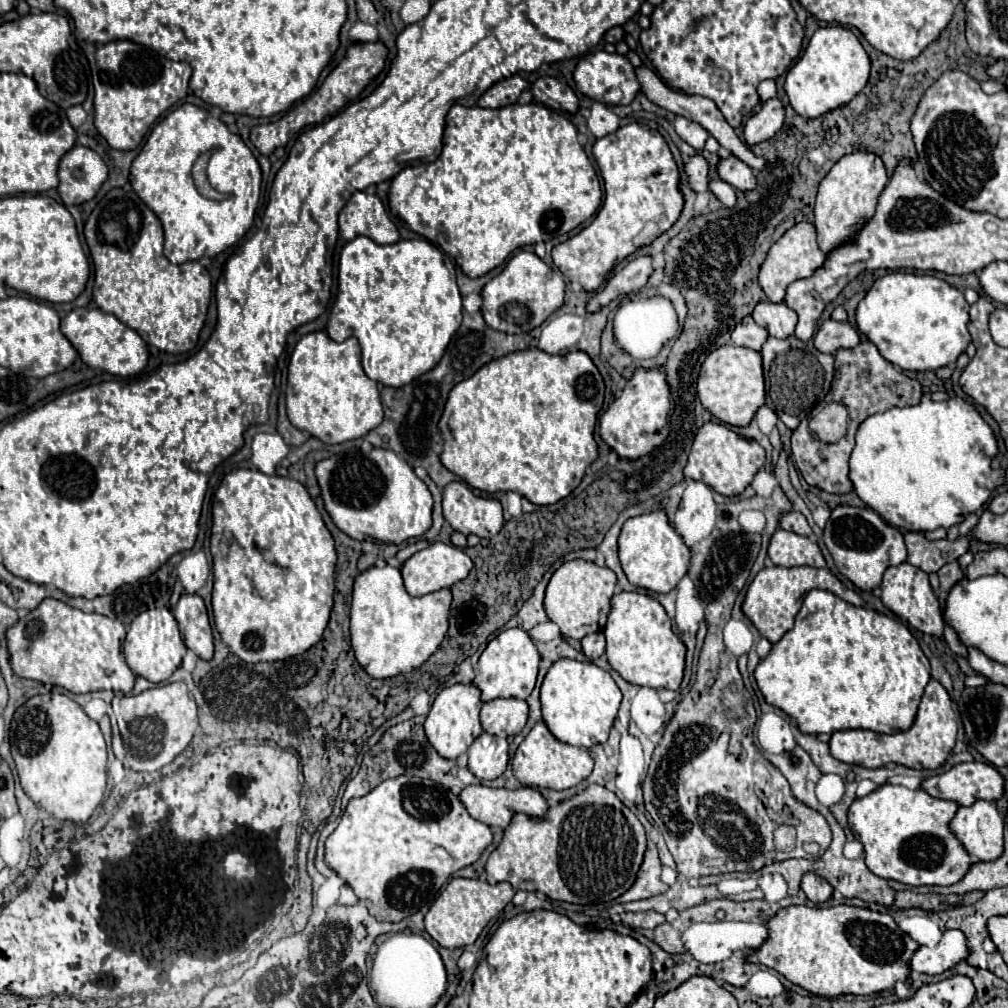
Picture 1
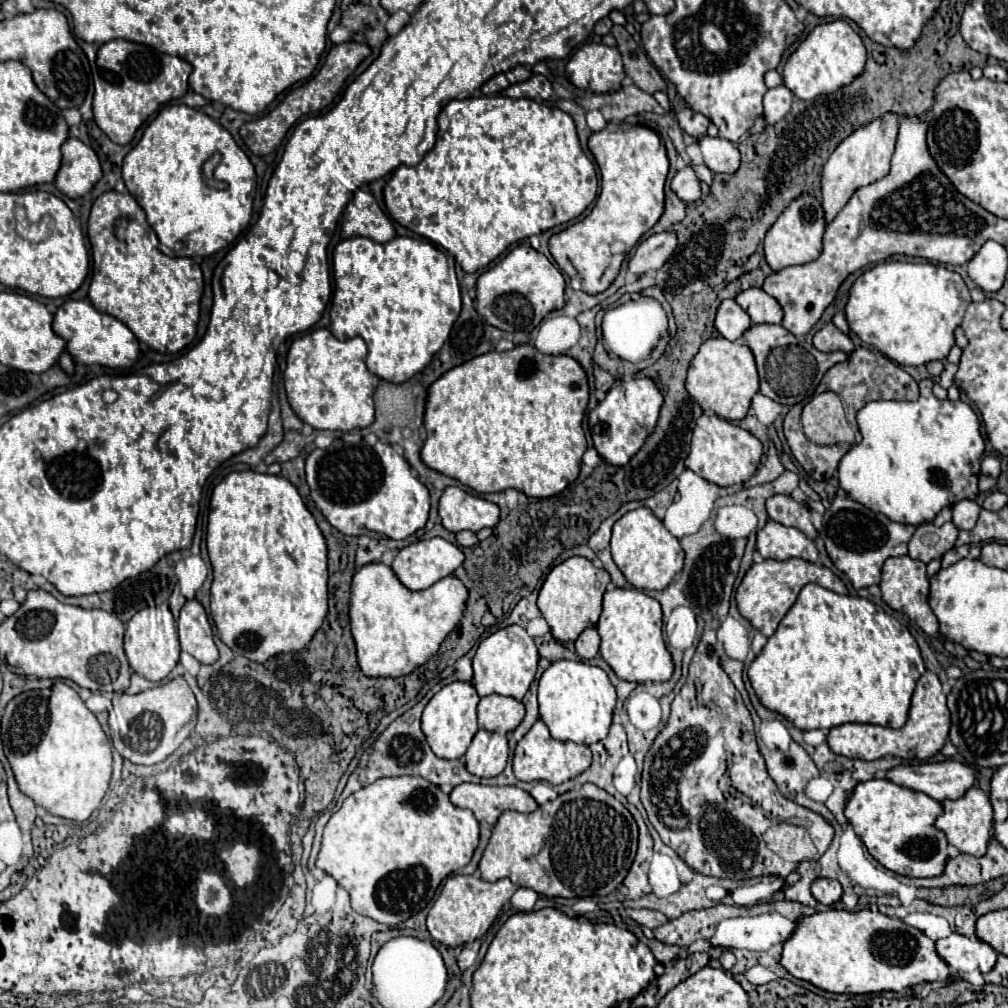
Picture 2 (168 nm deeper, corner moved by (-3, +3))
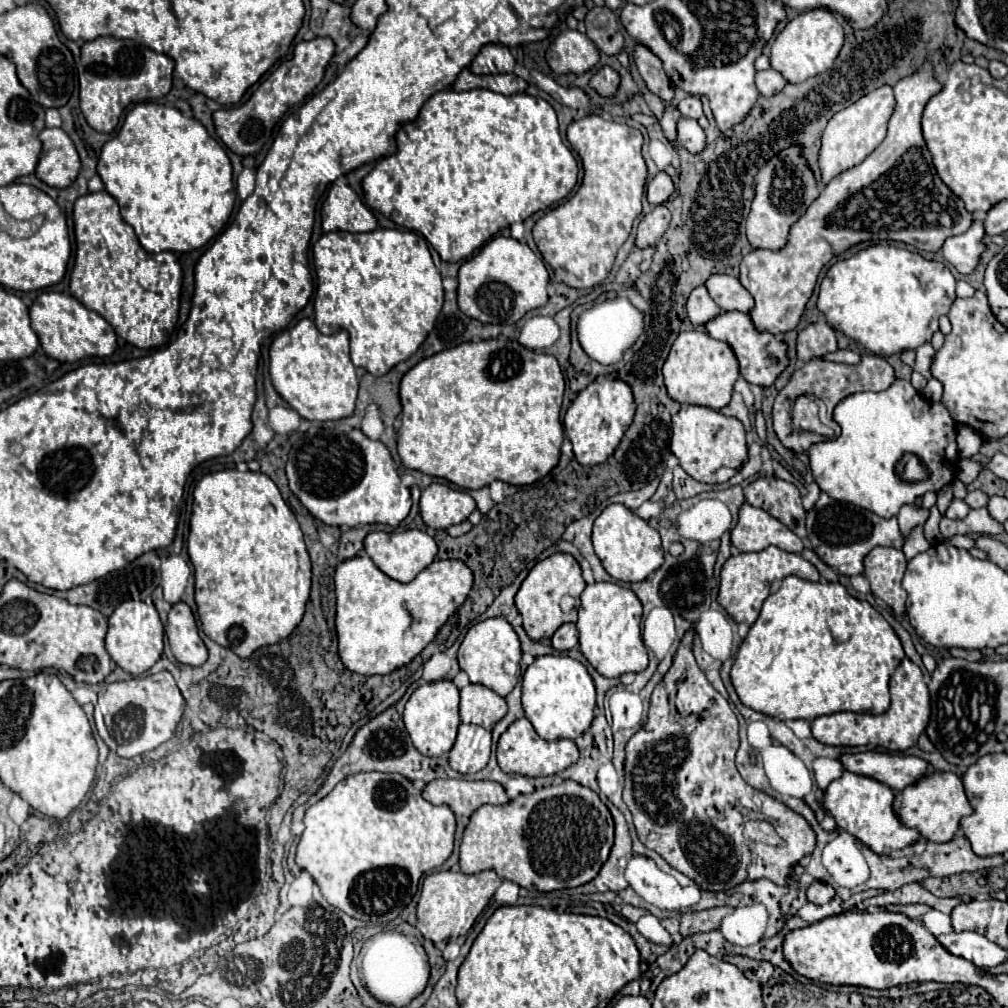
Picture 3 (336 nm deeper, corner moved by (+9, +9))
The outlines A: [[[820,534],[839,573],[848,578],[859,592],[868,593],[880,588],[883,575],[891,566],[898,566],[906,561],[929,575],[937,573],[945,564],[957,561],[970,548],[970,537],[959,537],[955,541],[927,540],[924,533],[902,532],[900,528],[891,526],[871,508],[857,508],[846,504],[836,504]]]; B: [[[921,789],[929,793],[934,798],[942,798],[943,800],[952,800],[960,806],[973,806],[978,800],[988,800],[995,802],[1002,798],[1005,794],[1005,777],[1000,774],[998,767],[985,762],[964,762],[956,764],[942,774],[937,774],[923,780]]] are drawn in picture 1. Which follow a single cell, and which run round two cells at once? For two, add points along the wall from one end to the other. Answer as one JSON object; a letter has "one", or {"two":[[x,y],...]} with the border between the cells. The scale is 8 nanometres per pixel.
{"A":{"two":[[904,532],[903,542],[907,553],[906,560]]},"B":"one"}

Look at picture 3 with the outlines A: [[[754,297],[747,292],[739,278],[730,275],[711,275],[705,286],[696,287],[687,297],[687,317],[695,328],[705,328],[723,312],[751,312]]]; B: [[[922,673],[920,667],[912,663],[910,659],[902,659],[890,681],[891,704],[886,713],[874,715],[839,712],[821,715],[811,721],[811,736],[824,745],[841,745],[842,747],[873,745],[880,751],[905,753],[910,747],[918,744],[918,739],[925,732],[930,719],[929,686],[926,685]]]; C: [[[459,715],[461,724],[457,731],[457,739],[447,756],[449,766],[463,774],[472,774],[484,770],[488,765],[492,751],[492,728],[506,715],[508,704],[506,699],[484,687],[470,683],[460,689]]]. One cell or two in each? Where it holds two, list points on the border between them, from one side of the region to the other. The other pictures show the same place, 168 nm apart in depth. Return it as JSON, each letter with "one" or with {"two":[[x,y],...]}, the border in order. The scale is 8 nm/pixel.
{"A":{"two":[[705,285],[709,296],[723,311]]},"B":"one","C":{"two":[[461,723],[479,724],[490,732]]}}

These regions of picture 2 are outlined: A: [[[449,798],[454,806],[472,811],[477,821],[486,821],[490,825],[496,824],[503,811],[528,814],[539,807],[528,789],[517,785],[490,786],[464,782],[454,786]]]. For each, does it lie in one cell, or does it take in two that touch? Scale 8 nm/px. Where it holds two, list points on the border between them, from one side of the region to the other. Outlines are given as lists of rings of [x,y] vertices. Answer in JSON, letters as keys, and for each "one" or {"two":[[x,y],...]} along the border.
{"A":"one"}

